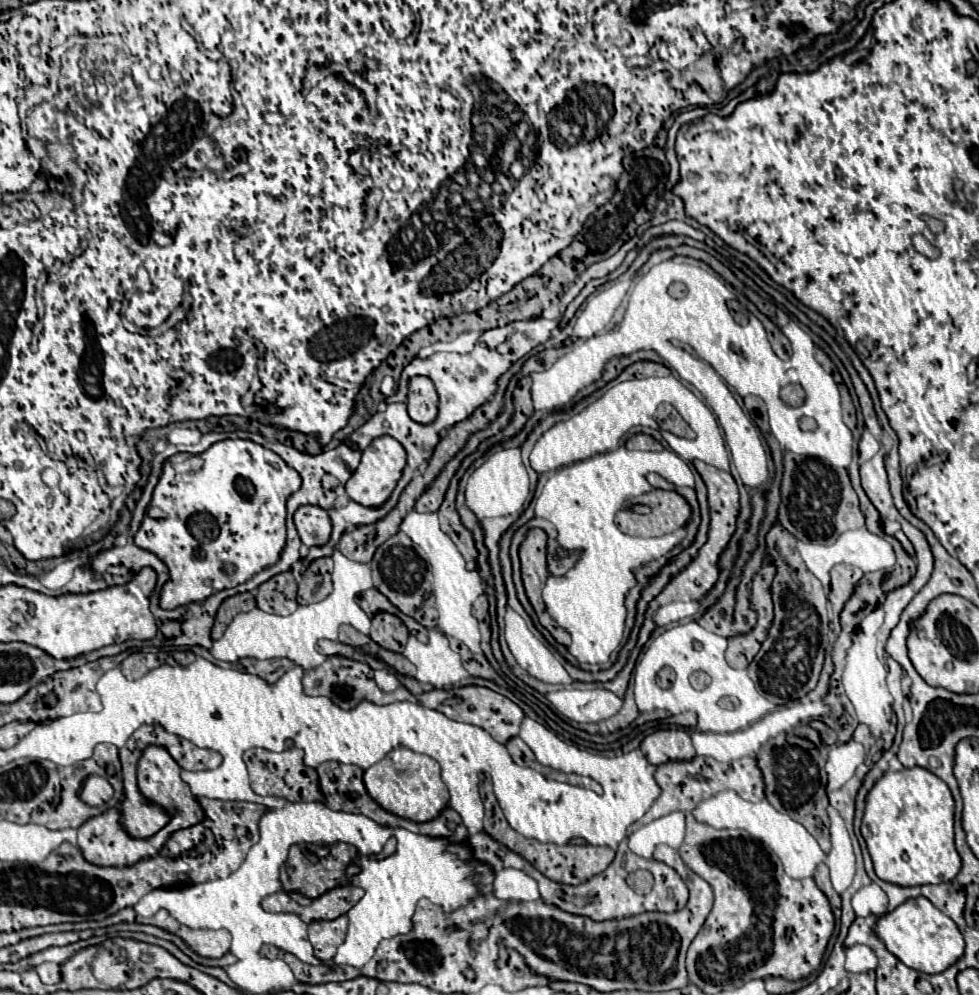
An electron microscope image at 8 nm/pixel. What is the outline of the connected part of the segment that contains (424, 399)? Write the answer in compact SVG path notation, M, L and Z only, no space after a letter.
M415 376L409 382L409 416L419 424L431 424L437 418L437 404L439 396L435 392L435 386L425 376Z

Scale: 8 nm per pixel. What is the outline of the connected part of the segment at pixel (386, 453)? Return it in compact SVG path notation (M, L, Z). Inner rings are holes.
M391 436L375 438L371 442L371 446L367 446L367 450L363 452L359 468L351 474L349 482L345 484L349 498L361 506L367 506L367 508L381 508L389 500L391 492L395 490L395 486L403 474L403 468L407 464L405 460L407 460L407 454L395 438L391 438Z

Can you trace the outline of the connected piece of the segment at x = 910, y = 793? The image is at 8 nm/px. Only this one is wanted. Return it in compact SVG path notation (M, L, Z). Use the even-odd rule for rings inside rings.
M919 766L905 768L901 772L885 772L881 780L867 794L867 806L863 816L861 834L867 842L875 874L897 886L923 886L951 882L961 870L961 856L955 848L955 802L947 784Z

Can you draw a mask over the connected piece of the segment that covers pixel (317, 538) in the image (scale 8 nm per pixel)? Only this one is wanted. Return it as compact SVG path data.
M301 506L295 512L295 526L305 546L323 546L331 536L329 514L319 506Z

